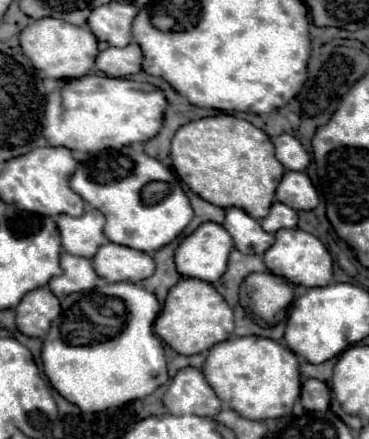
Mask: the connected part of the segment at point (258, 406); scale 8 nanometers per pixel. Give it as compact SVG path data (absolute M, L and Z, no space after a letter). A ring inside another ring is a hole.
M233 337L221 345L213 345L203 365L203 373L217 397L245 419L263 421L283 417L285 413L291 413L301 393L299 361L295 353L267 337Z

